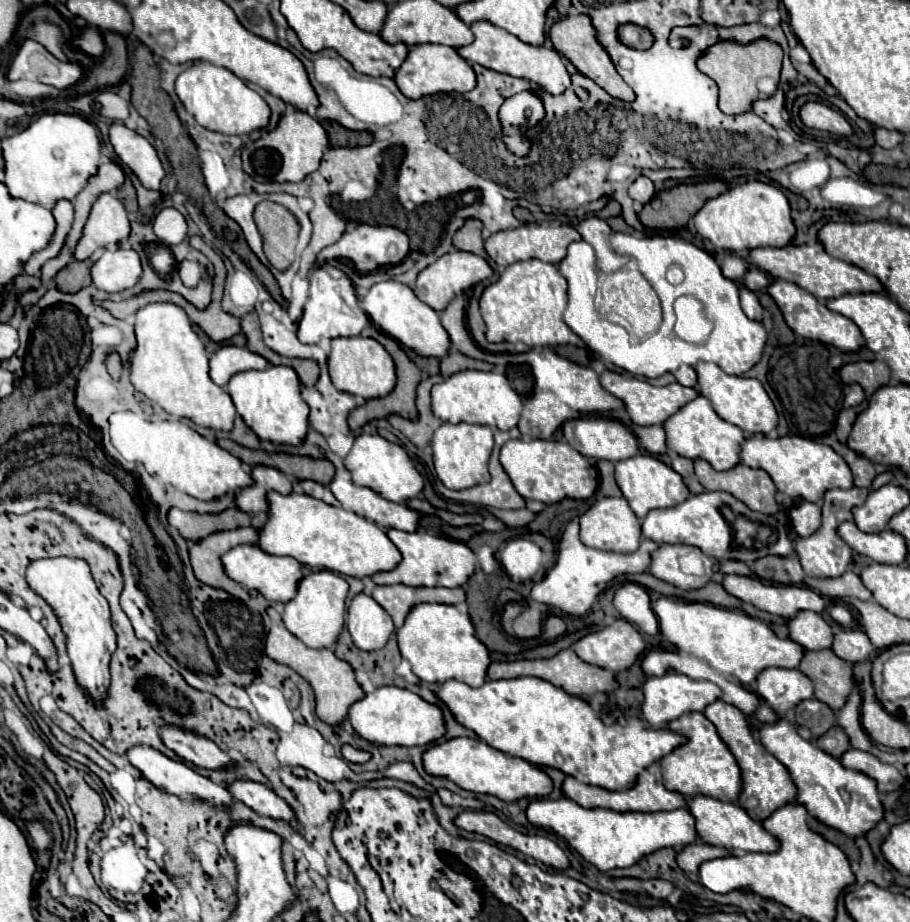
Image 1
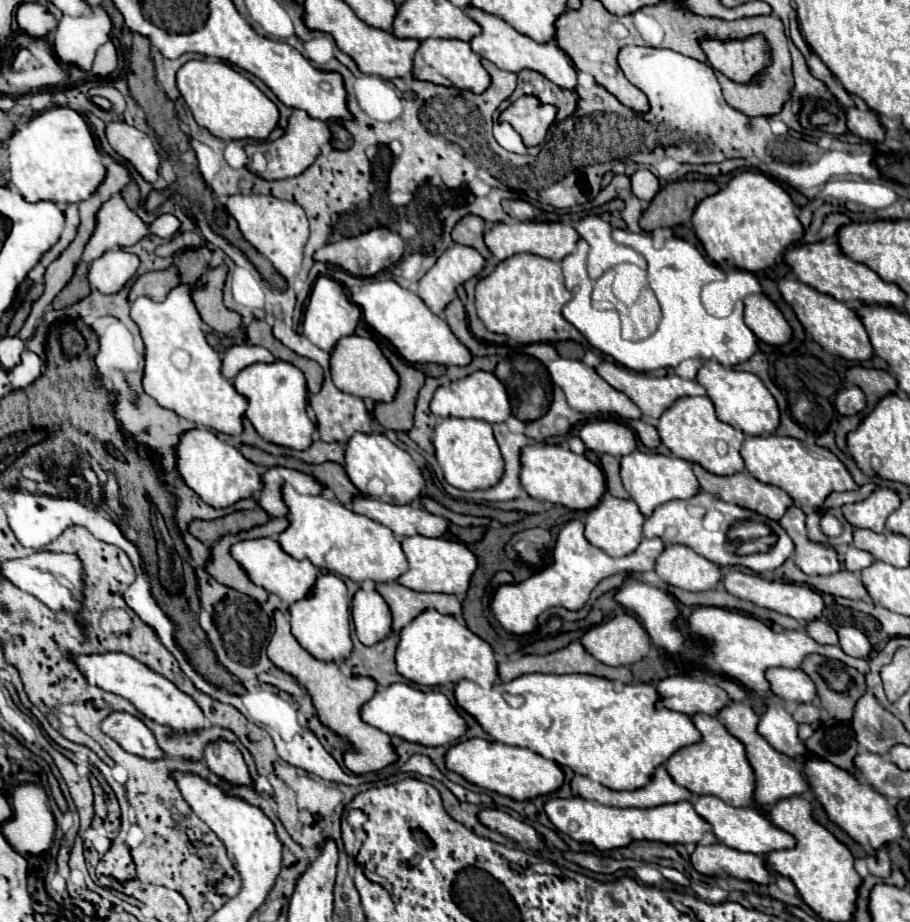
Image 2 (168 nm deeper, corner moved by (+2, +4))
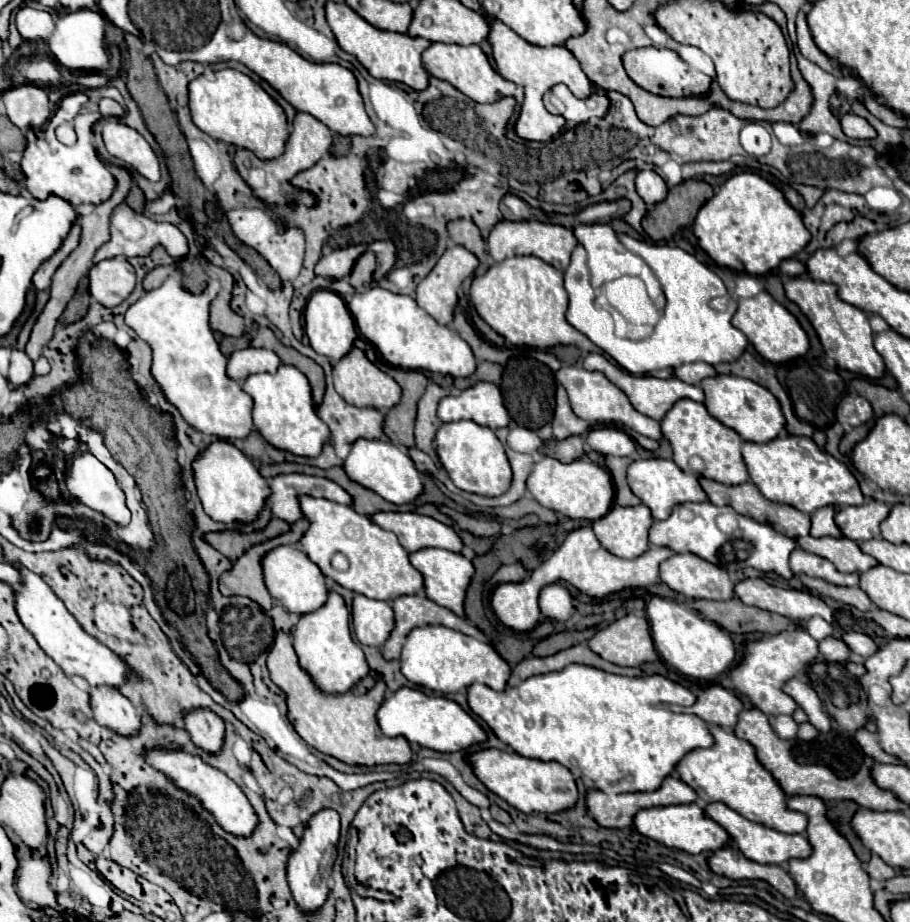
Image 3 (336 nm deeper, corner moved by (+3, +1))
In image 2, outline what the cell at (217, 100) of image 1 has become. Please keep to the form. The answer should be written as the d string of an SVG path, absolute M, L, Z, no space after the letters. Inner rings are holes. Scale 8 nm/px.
M204 57L200 60L188 61L178 71L176 83L178 83L178 89L180 89L188 109L194 115L194 121L200 127L206 127L212 135L216 135L220 139L228 139L228 141L230 139L266 139L270 135L270 131L276 127L276 123L278 123L276 105L252 81L248 81L242 73L238 73L236 69L232 69L230 65L220 60Z

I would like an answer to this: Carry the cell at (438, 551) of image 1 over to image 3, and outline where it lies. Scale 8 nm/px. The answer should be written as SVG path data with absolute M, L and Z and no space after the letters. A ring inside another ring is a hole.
M425 548L425 550L413 552L409 558L411 558L411 564L425 578L425 594L427 594L427 598L437 602L439 606L449 608L457 616L465 618L463 602L465 602L465 590L467 590L467 586L471 582L471 576L473 576L471 562L465 556L461 556L461 554L455 554L455 552L449 552L449 550L441 550L441 548Z

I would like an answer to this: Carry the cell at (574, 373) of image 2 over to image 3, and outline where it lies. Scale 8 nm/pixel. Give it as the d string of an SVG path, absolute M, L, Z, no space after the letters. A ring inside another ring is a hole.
M563 366L557 374L557 380L565 386L567 394L569 394L569 400L571 400L571 408L573 412L583 418L583 420L589 420L589 422L617 422L617 424L623 424L647 438L653 438L653 440L661 440L663 434L661 434L661 424L649 416L643 416L639 414L631 402L627 400L627 396L613 384L605 378L605 374L601 372L589 372L585 368L577 368L577 366Z

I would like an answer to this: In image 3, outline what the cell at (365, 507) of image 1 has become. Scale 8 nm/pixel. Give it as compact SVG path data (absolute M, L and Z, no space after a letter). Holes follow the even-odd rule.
M379 512L371 516L371 520L383 530L395 532L407 552L417 552L421 548L445 548L451 552L463 550L463 542L454 528L431 516L413 512Z

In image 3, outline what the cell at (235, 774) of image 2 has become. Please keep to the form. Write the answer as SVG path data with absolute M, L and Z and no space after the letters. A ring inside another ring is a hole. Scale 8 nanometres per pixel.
M195 708L183 714L185 730L191 734L193 742L201 746L205 752L217 754L223 744L225 724L223 720L209 708Z

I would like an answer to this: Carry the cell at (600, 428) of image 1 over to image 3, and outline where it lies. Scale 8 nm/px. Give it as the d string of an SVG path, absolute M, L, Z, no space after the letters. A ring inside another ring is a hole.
M593 428L587 434L587 444L603 456L635 456L635 442L615 428Z

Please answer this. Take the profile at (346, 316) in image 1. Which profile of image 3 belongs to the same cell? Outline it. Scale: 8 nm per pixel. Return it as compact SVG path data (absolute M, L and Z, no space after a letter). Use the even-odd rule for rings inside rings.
M317 290L309 296L307 306L305 306L305 332L309 336L311 348L317 354L327 356L331 362L341 360L341 356L349 354L353 350L353 344L357 340L357 330L355 330L355 322L343 302L343 298L331 290Z

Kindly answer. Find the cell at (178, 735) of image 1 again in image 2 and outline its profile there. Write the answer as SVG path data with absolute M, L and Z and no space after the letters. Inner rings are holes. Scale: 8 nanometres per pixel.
M104 653L104 655L80 655L74 657L80 671L86 675L88 683L98 685L110 693L116 693L124 699L128 699L140 713L144 713L148 719L170 727L174 733L198 733L206 727L206 717L202 715L202 709L182 693L174 683L170 683L166 677L158 675L156 671L148 669L134 657L126 653Z

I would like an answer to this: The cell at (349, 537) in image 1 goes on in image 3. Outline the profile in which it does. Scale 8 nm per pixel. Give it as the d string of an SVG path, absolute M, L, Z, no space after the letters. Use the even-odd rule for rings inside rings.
M301 496L301 510L311 522L301 546L305 554L323 570L323 574L343 588L375 600L395 600L397 596L413 596L423 590L423 576L409 562L409 552L399 544L393 532L387 532L373 524L369 516L357 514L351 506L343 506L331 500ZM335 552L341 552L349 560L349 570L339 572L331 566Z

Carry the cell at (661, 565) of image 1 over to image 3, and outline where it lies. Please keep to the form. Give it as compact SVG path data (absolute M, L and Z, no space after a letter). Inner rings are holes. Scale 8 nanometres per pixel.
M673 554L661 564L661 580L675 592L687 598L707 598L707 600L729 600L733 598L733 584L729 574L707 560L701 560L697 554Z

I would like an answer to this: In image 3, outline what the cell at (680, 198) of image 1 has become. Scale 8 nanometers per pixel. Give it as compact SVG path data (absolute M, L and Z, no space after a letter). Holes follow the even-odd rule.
M685 180L685 182L669 188L667 198L665 198L663 202L655 204L653 210L647 212L647 216L643 218L643 230L645 230L645 232L649 234L649 238L653 238L655 242L671 240L671 236L673 236L679 228L685 228L685 226L689 226L689 224L695 220L699 208L701 208L711 196L713 196L713 188L711 188L707 182L703 182L703 180Z

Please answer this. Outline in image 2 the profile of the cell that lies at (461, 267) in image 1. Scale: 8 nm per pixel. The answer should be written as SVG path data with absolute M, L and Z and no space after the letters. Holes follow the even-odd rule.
M466 245L446 249L432 269L418 281L418 295L432 313L442 315L446 305L454 299L456 287L484 269L484 257Z

